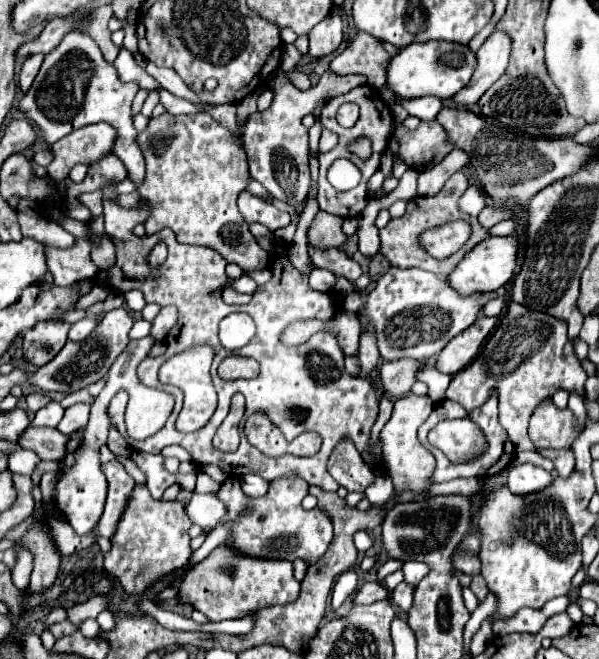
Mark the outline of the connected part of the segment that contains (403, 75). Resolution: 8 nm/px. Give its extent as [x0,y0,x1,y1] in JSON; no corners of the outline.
[387,40,477,100]

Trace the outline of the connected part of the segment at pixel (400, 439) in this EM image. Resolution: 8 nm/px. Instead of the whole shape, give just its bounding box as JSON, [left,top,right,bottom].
[381,394,435,492]

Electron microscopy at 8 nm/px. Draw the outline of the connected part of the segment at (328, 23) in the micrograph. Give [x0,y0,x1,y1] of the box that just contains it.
[309,6,343,58]

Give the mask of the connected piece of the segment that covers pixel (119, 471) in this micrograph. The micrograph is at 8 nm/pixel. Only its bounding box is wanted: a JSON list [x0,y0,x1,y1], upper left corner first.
[97,460,135,538]

